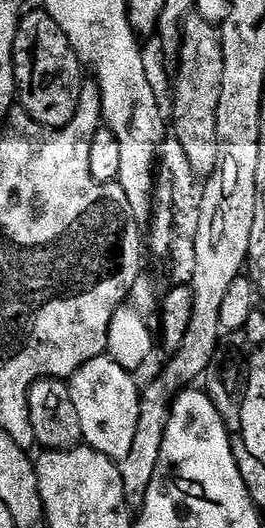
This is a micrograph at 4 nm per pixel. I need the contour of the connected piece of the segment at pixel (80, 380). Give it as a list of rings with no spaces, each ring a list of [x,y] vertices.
[[[102,356],[80,366],[67,382],[71,400],[75,400],[75,410],[79,412],[79,424],[83,424],[84,445],[114,460],[125,458],[131,452],[131,444],[135,444],[142,387],[133,378],[136,377],[113,358]]]

